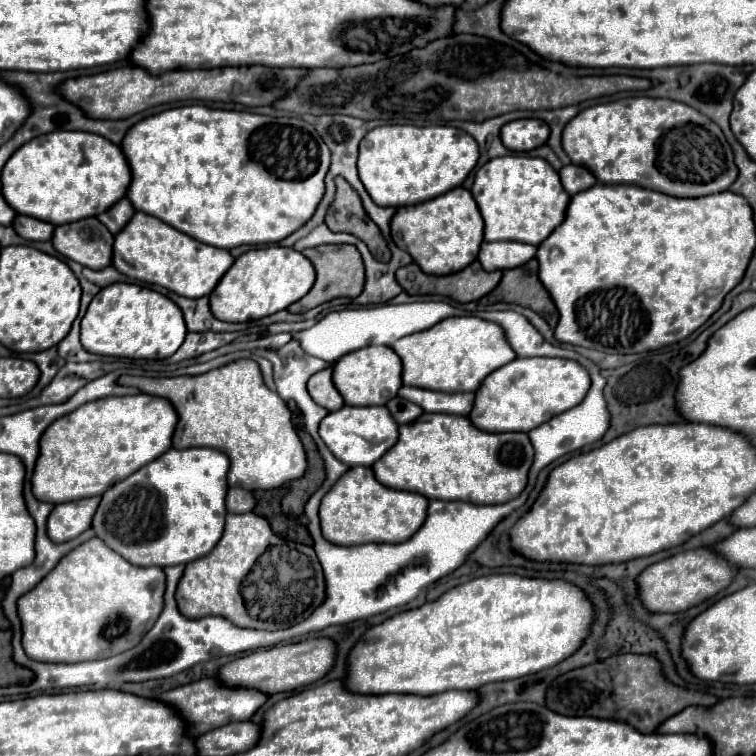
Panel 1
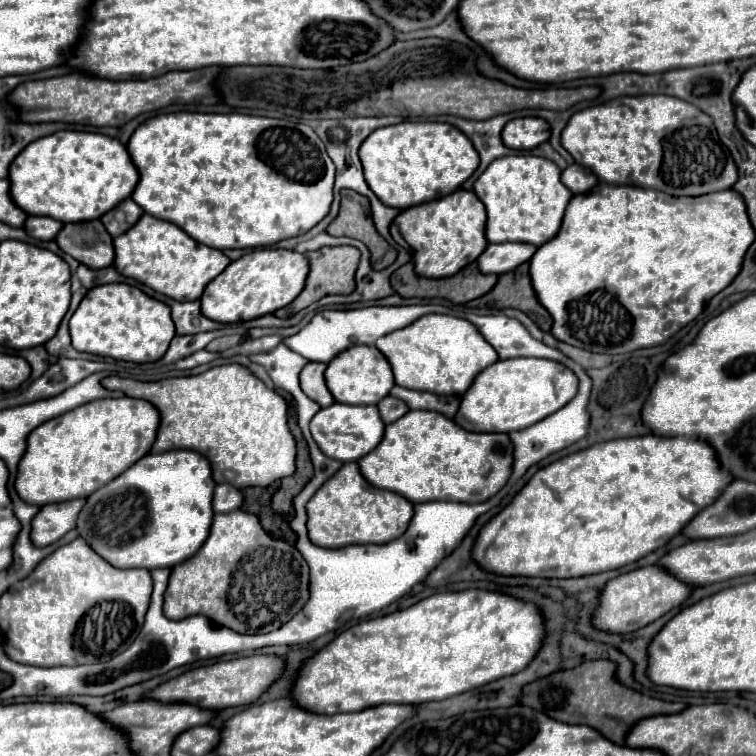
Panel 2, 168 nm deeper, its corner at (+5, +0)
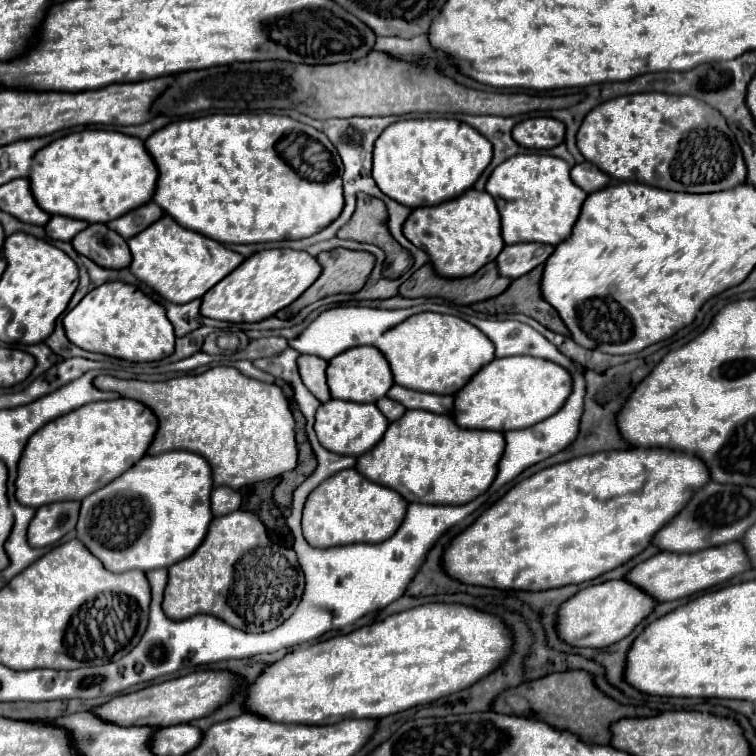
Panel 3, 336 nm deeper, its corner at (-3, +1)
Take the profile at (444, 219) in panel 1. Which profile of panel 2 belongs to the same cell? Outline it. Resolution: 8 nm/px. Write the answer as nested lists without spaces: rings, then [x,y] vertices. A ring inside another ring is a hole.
[[[458,189],[446,197],[402,211],[394,219],[392,229],[396,231],[396,241],[408,245],[416,263],[416,273],[422,277],[452,277],[466,267],[466,263],[476,261],[488,245],[486,209],[476,193],[466,189]]]

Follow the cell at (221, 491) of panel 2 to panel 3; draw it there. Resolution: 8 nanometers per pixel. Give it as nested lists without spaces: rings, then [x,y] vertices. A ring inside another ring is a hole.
[[[218,486],[212,490],[212,514],[224,516],[240,508],[240,494],[228,486]]]

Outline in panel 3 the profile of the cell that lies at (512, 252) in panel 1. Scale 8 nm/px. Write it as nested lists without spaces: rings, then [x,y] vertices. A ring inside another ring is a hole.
[[[512,244],[504,246],[496,258],[498,272],[508,278],[518,278],[528,274],[538,264],[544,264],[546,258],[554,252],[550,244]]]

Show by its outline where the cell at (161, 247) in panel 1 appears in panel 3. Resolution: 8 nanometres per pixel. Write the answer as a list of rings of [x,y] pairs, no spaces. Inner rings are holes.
[[[162,216],[150,228],[130,238],[128,244],[132,252],[132,262],[128,266],[130,272],[142,282],[150,284],[166,300],[176,304],[186,304],[188,300],[202,298],[244,260],[244,256],[240,256],[238,252],[232,252],[220,242],[214,242],[194,230],[180,226],[170,216]]]

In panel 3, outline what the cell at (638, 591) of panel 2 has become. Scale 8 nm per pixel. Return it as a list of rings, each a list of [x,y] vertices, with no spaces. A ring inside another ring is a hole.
[[[608,580],[580,590],[576,596],[562,604],[558,632],[572,646],[610,646],[626,638],[642,620],[646,620],[652,614],[656,606],[658,600],[642,588],[638,588],[636,584],[630,584],[628,580]]]

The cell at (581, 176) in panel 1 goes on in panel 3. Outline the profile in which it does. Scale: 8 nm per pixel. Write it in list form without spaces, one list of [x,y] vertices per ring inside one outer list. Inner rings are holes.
[[[582,162],[582,164],[576,164],[572,168],[572,182],[576,186],[580,186],[584,192],[590,194],[590,192],[596,192],[596,190],[606,188],[610,184],[610,176],[606,176],[594,164]]]

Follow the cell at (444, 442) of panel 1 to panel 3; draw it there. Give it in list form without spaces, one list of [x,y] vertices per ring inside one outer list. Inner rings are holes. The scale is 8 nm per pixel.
[[[408,410],[406,416],[392,422],[386,430],[386,436],[366,454],[358,456],[358,472],[366,476],[370,482],[382,484],[386,488],[402,494],[406,502],[420,504],[468,504],[480,494],[484,494],[498,474],[498,462],[504,454],[504,434],[490,430],[468,430],[460,428],[450,416]]]

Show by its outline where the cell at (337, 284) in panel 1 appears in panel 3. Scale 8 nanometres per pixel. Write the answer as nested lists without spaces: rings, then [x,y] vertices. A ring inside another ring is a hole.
[[[344,248],[320,252],[316,260],[322,266],[322,274],[318,276],[314,286],[310,286],[290,306],[292,314],[298,314],[302,308],[326,296],[342,294],[342,292],[352,294],[362,290],[368,274],[374,268],[374,256],[370,252],[356,252],[356,250],[344,250]]]

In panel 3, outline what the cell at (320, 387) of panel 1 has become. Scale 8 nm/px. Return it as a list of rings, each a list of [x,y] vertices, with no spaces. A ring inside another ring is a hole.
[[[318,356],[298,358],[298,370],[300,370],[302,382],[306,384],[306,388],[310,388],[310,392],[314,392],[314,396],[320,402],[328,402],[332,398],[326,384],[326,368],[328,368],[328,362]]]

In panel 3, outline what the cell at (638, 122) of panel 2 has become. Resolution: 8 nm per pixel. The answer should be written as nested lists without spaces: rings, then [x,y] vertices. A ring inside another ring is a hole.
[[[646,92],[646,94],[630,94],[618,96],[614,100],[598,104],[590,110],[576,134],[576,144],[580,154],[592,162],[594,166],[602,168],[610,178],[618,182],[642,182],[648,186],[676,190],[676,192],[722,192],[730,190],[746,180],[746,164],[742,160],[740,146],[732,130],[728,128],[724,116],[690,96],[672,96],[662,92]]]

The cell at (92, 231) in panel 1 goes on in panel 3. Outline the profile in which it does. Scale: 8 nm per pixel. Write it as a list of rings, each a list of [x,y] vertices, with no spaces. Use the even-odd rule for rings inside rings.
[[[90,224],[86,230],[74,236],[72,246],[78,254],[94,260],[104,268],[126,268],[130,264],[130,250],[126,240],[106,224]]]

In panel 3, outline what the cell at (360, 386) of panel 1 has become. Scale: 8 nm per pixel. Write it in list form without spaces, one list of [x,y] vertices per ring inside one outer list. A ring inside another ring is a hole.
[[[366,346],[366,348],[350,348],[350,352],[342,352],[342,356],[336,356],[334,360],[330,360],[328,386],[330,386],[332,398],[338,398],[338,400],[378,402],[394,386],[394,378],[382,352],[374,346]]]

